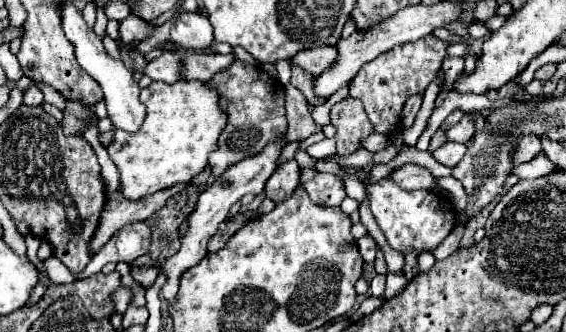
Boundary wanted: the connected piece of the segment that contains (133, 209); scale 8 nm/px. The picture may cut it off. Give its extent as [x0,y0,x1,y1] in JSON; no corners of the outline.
[89,185,185,255]

